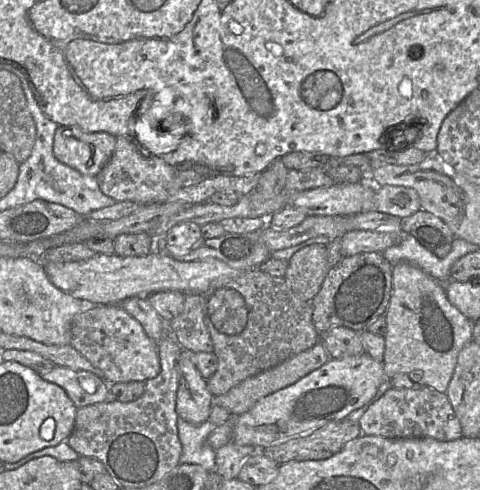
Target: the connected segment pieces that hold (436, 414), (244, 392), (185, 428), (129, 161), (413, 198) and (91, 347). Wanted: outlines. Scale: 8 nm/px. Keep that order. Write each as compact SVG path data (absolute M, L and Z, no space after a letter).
M386 385L385 391L370 402L359 420L362 434L392 439L432 438L439 441L457 440L462 427L446 393L430 387L420 389L394 388Z
M319 342L313 347L289 358L283 363L248 378L233 387L227 393L219 396L213 396L213 405L225 408L230 413L230 416L241 415L250 410L262 398L294 384L307 374L320 368L329 359L329 353L323 344Z
M178 417L177 431L182 445L179 464L196 464L213 472L216 451L208 444L208 436L215 428L209 419L194 425Z
M116 136L110 160L96 175L99 187L117 202L132 201L143 205L166 203L171 194L184 187L178 178L177 169L159 157L143 156L136 143L134 138Z
M394 185L375 186L373 210L403 219L420 209L419 196L414 189Z
M94 305L77 314L71 322L71 346L85 356L94 366L104 372L105 379L110 383L140 381L155 378L161 370L158 343L145 332L143 326L132 317L121 305Z

